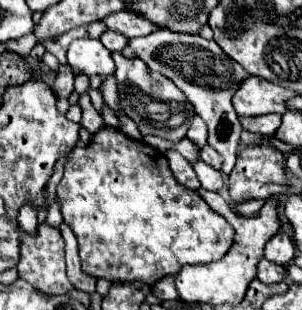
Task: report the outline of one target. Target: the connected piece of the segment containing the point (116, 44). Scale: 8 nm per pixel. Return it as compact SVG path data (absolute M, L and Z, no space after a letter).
M106 31L102 37L100 37L102 45L110 51L110 53L116 53L116 51L122 51L126 47L126 37L118 31Z

